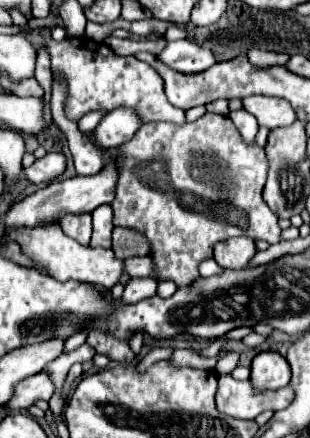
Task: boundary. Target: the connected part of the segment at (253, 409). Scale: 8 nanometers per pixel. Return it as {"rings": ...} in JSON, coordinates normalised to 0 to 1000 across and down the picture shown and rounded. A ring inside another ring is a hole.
{"rings":[[[742,856],[703,861],[703,897],[697,929],[710,943],[761,952],[761,957],[826,957],[858,934],[910,936],[948,911],[942,884],[916,884],[897,893],[832,897],[819,893],[806,870],[761,870]]]}

